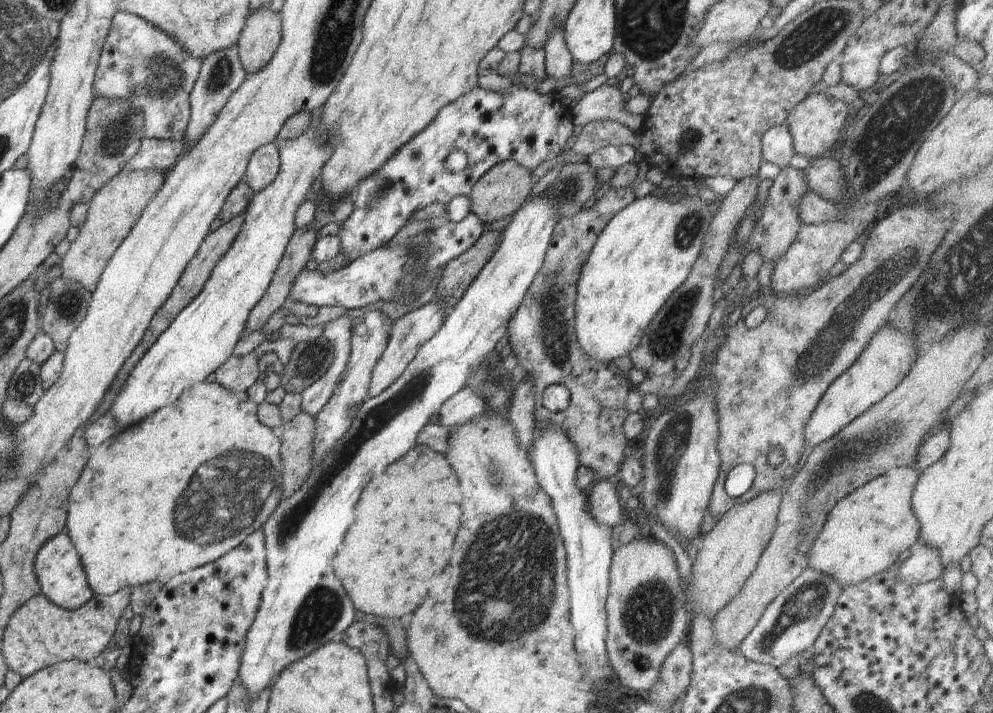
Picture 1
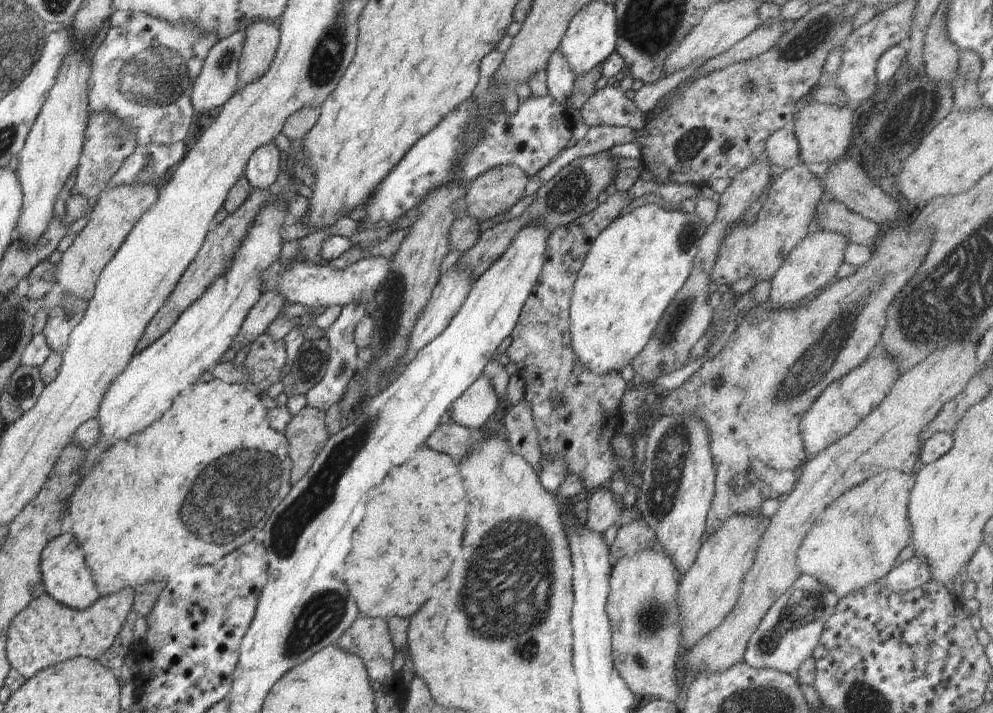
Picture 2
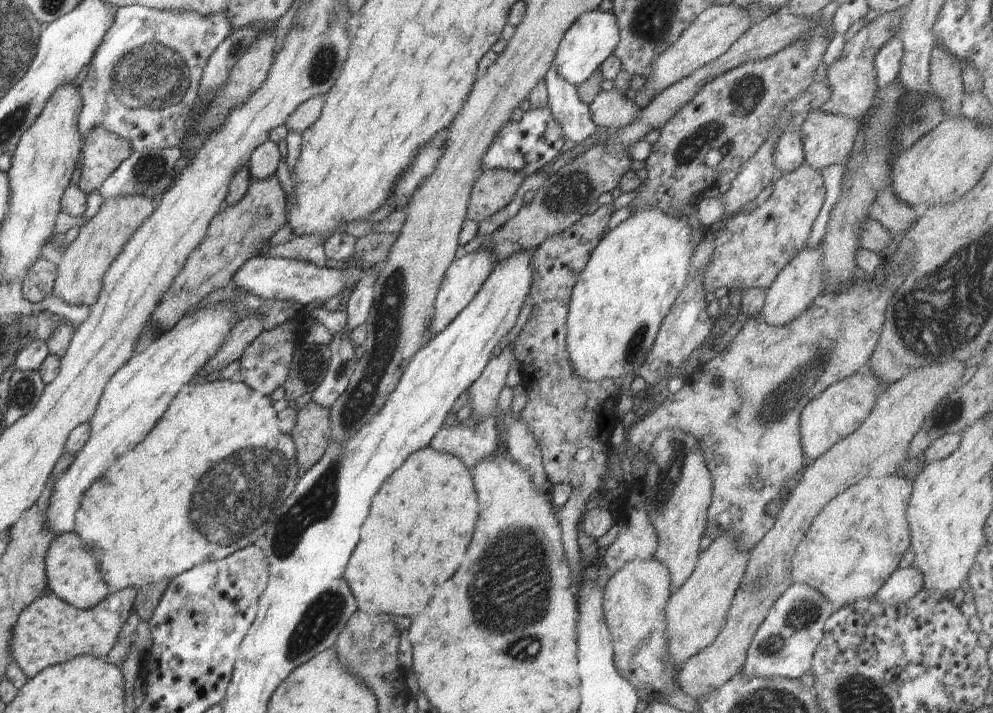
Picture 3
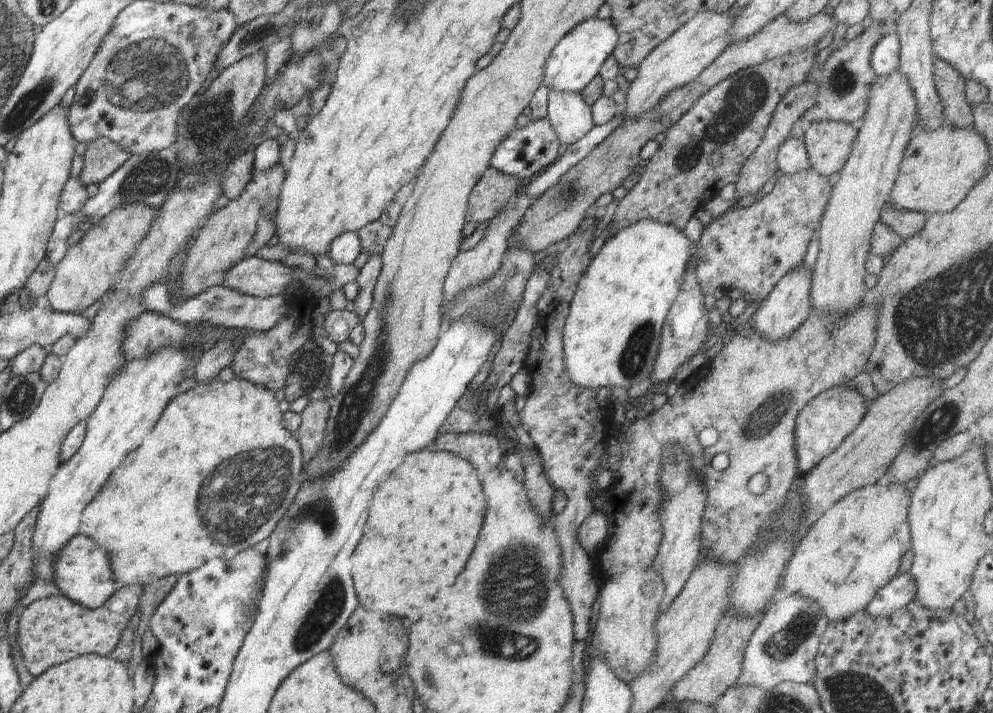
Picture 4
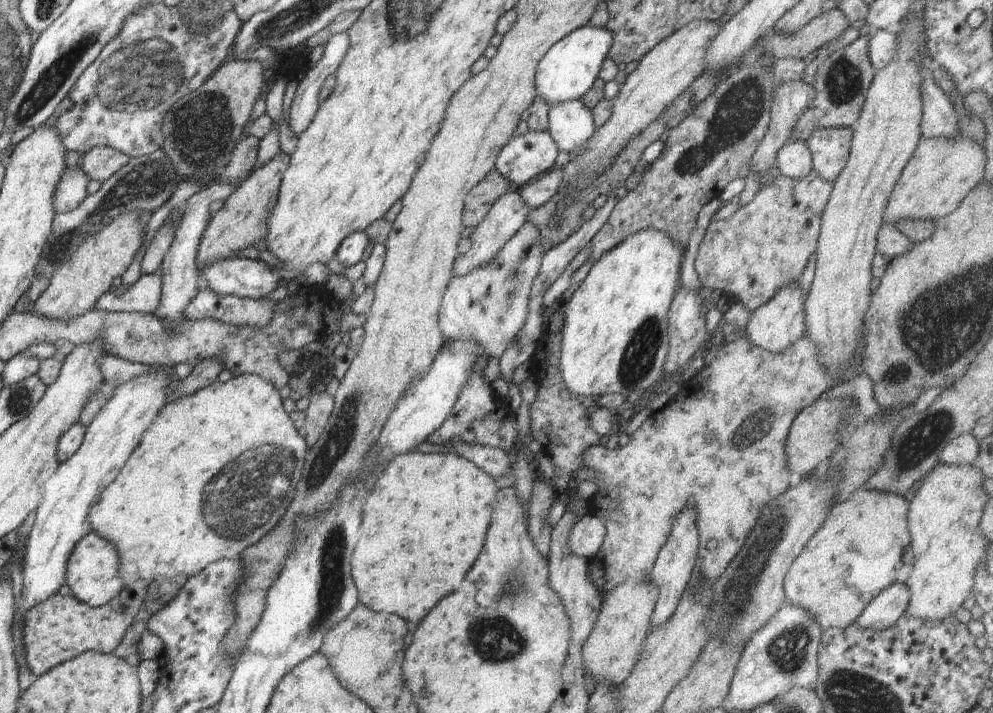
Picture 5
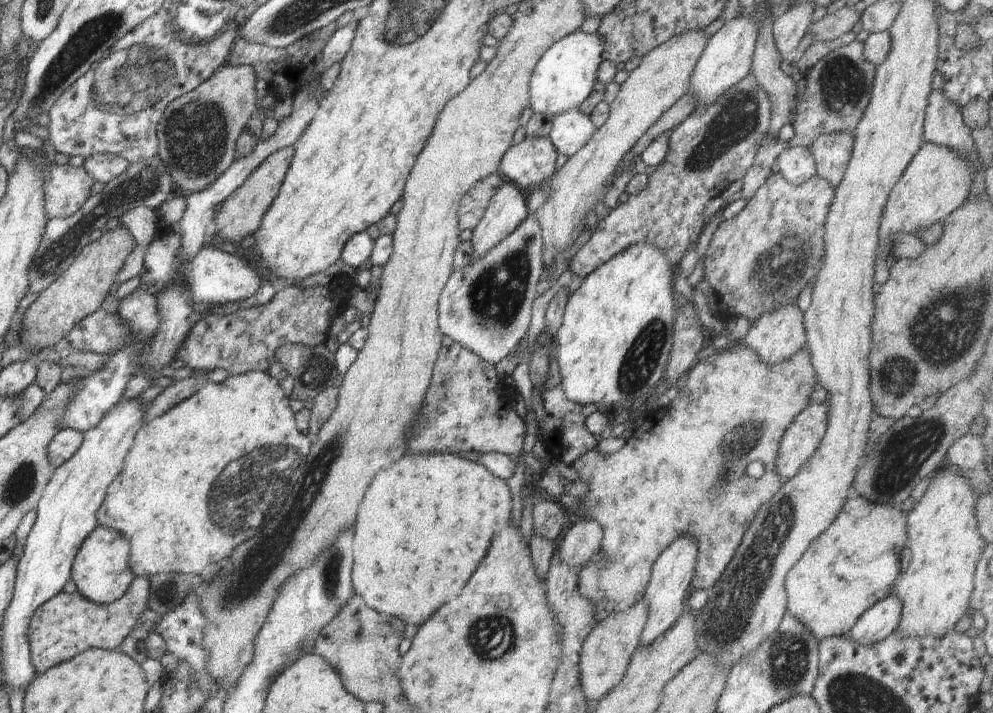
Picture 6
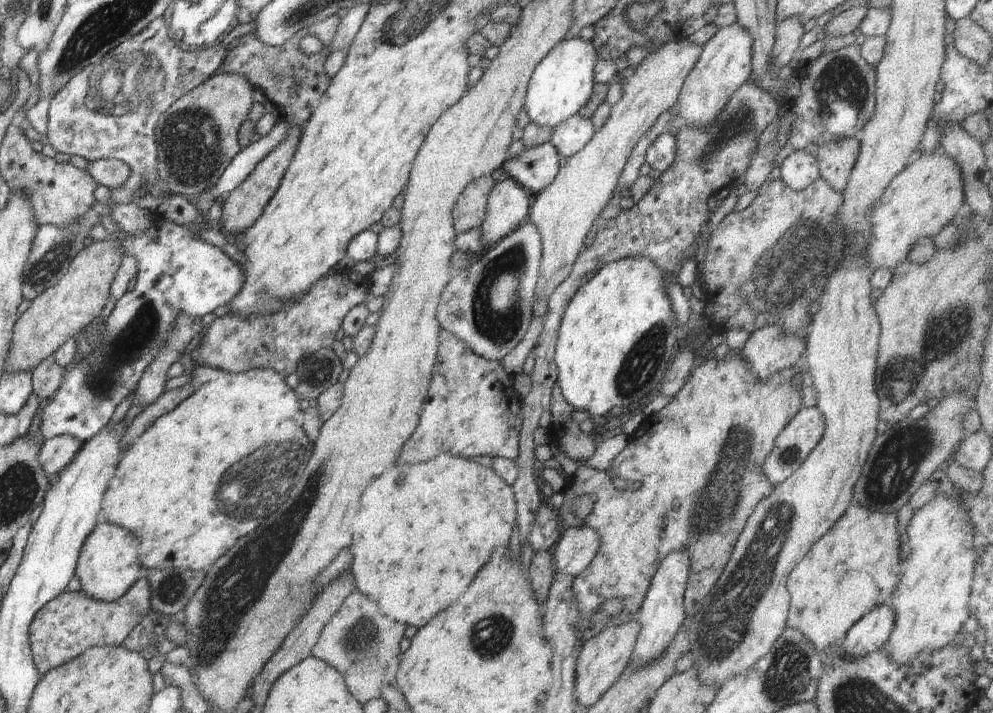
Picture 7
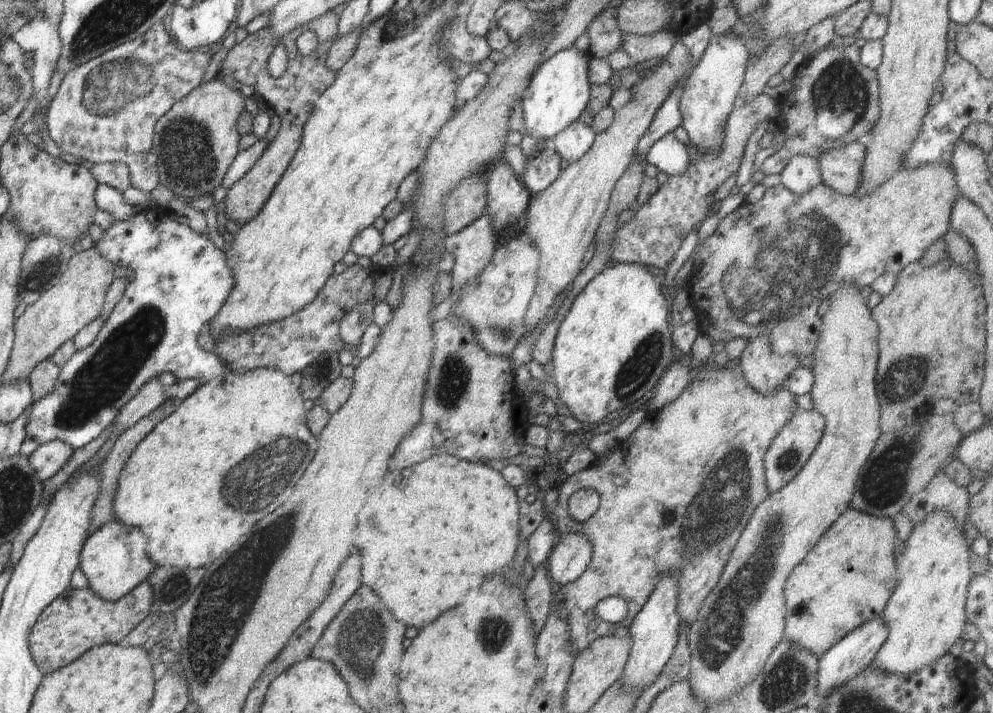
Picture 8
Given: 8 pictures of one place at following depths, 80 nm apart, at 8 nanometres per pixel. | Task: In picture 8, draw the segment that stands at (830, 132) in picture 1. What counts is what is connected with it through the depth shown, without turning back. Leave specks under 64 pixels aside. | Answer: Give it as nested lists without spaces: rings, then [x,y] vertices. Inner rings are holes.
[[[858,141],[824,152],[817,160],[823,184],[840,196],[855,195],[862,184],[864,158],[866,148]]]

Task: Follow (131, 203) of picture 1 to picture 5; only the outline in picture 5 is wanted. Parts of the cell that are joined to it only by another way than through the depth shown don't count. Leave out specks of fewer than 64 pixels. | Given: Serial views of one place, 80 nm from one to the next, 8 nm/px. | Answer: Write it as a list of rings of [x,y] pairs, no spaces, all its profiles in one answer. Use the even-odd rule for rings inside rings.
[[[140,211],[122,212],[100,232],[92,236],[88,235],[75,257],[51,278],[48,288],[34,302],[32,312],[38,316],[56,318],[56,320],[72,320],[95,310],[98,299],[118,284],[144,241],[145,234],[140,222]]]

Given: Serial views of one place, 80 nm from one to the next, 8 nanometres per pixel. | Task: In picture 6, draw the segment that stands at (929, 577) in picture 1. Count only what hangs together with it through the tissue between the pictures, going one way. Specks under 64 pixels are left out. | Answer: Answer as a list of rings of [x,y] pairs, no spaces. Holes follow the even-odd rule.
[[[891,593],[884,600],[876,602],[872,608],[868,608],[852,626],[847,637],[852,640],[852,644],[862,646],[882,642],[898,629],[901,613],[902,600]]]

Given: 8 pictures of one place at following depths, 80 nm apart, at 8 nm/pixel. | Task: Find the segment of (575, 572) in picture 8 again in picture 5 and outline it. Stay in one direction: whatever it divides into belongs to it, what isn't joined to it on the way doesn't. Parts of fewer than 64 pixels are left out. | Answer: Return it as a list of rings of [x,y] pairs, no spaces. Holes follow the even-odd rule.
[[[587,514],[576,522],[570,536],[568,536],[568,548],[576,556],[590,559],[602,547],[606,537],[604,522],[592,514]]]

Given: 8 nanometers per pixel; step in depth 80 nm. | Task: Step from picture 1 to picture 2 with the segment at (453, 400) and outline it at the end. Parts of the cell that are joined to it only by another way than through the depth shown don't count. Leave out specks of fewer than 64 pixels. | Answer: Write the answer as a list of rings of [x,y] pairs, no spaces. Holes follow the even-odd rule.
[[[482,375],[450,406],[452,422],[471,430],[490,425],[498,399],[490,379]]]

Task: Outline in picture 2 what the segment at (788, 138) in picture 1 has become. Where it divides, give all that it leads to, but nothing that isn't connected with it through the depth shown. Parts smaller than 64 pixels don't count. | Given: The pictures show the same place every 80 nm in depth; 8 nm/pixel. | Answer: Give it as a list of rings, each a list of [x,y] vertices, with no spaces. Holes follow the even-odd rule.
[[[778,130],[770,136],[765,148],[768,159],[775,167],[775,171],[783,171],[802,164],[798,140],[788,130]]]

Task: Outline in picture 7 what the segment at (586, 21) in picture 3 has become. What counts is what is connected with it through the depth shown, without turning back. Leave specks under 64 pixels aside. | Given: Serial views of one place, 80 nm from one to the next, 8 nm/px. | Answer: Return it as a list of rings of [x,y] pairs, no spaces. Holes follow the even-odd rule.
[[[580,37],[562,40],[554,46],[550,54],[536,66],[526,92],[524,110],[530,122],[538,126],[548,126],[551,131],[564,120],[578,114],[592,96],[595,80],[596,48],[592,41]]]

